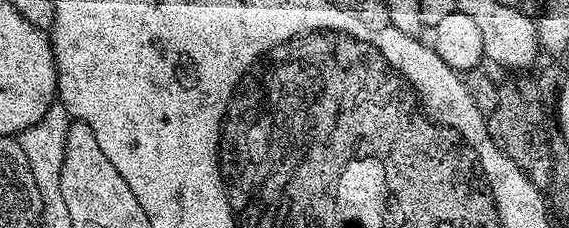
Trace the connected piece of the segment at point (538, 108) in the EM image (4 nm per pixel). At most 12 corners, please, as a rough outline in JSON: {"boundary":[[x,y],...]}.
{"boundary":[[500,82],[487,114],[495,147],[537,189],[552,177],[537,82]]}

